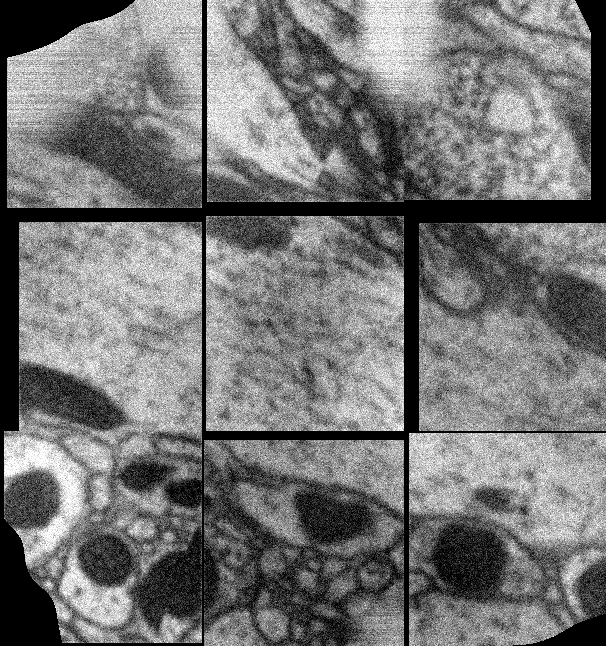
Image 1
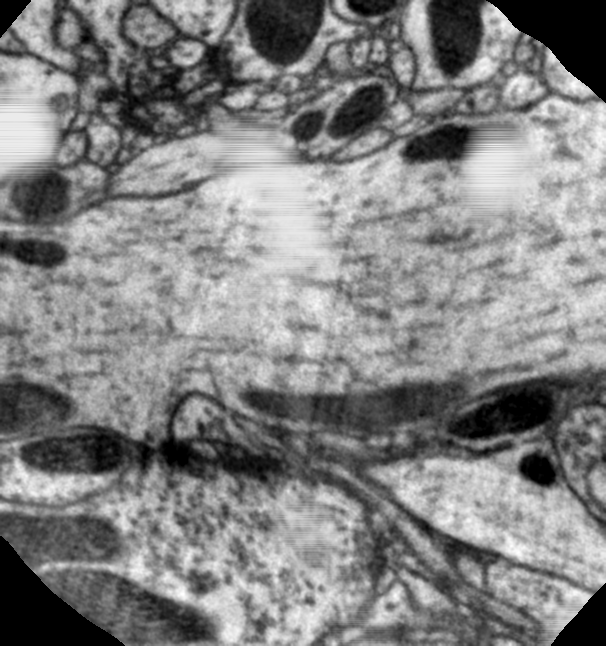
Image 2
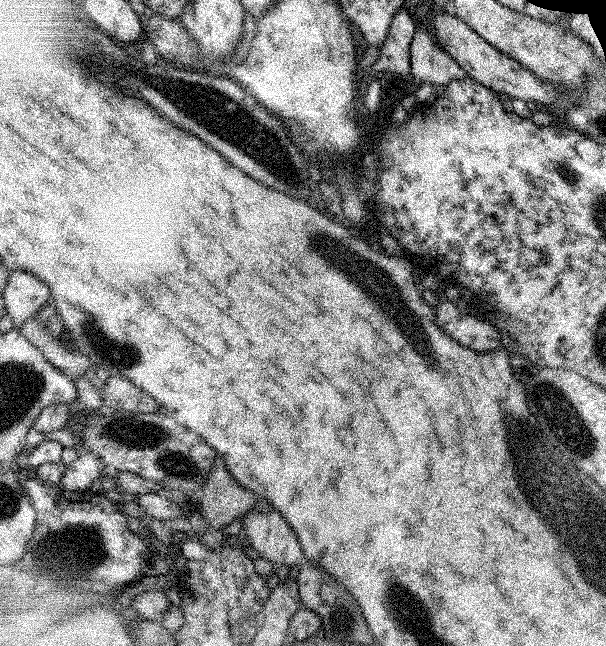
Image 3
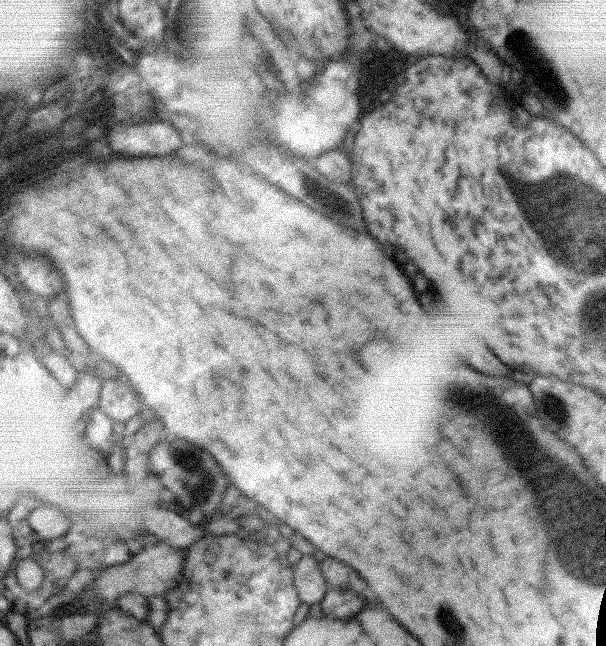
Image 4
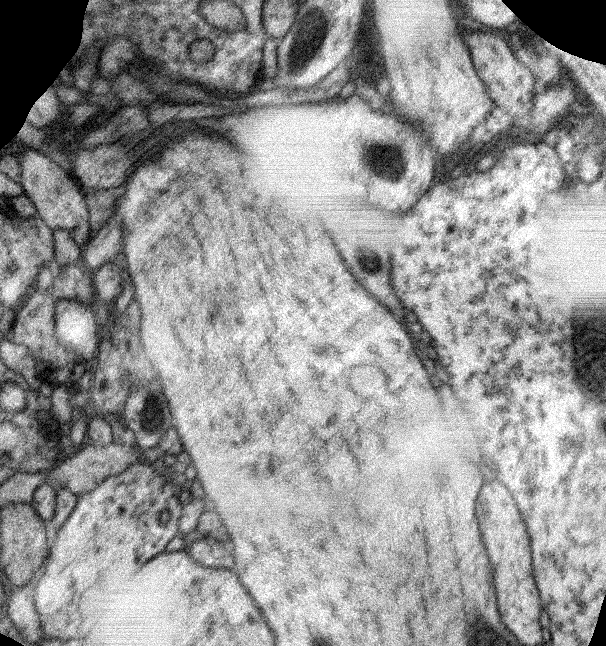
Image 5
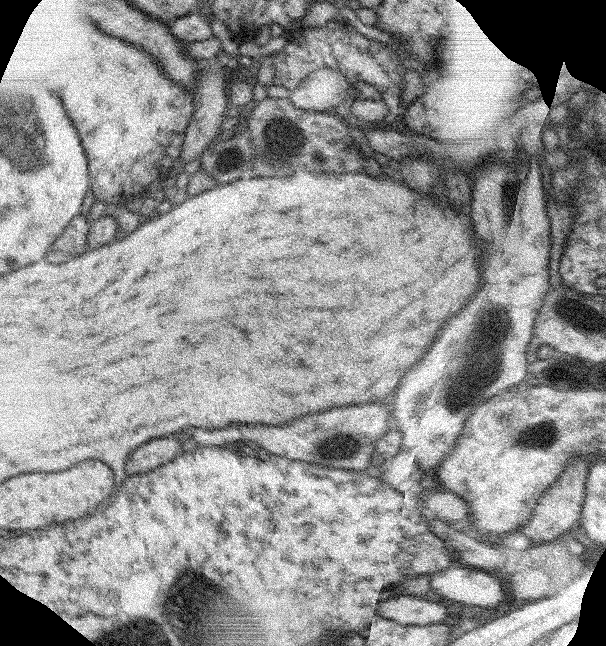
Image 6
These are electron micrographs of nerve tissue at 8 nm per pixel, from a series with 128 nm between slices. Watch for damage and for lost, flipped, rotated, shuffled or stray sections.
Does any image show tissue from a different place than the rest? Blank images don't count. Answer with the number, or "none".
none

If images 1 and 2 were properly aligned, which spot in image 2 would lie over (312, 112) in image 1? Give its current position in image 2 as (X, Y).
(394, 531)

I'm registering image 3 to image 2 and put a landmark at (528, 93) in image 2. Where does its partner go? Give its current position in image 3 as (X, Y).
(9, 287)

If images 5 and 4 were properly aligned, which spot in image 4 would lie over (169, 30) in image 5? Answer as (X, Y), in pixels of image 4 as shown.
(60, 112)

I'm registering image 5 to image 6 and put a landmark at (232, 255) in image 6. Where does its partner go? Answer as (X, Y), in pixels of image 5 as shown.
(236, 383)

